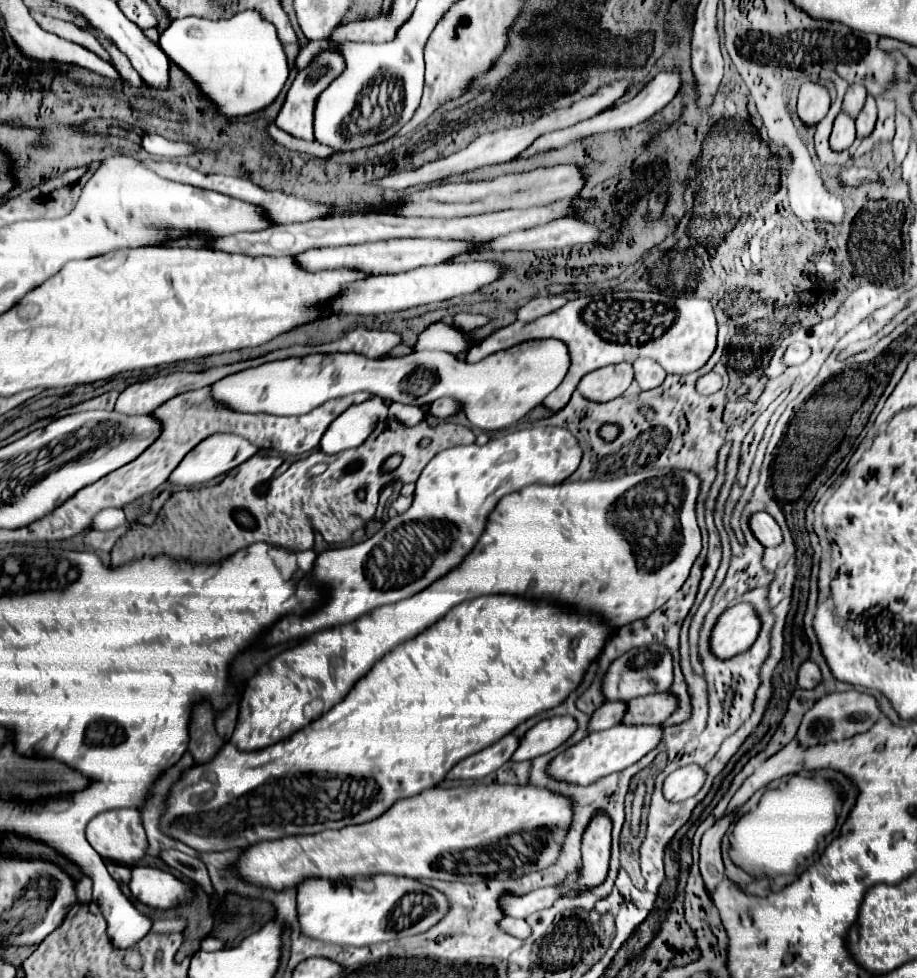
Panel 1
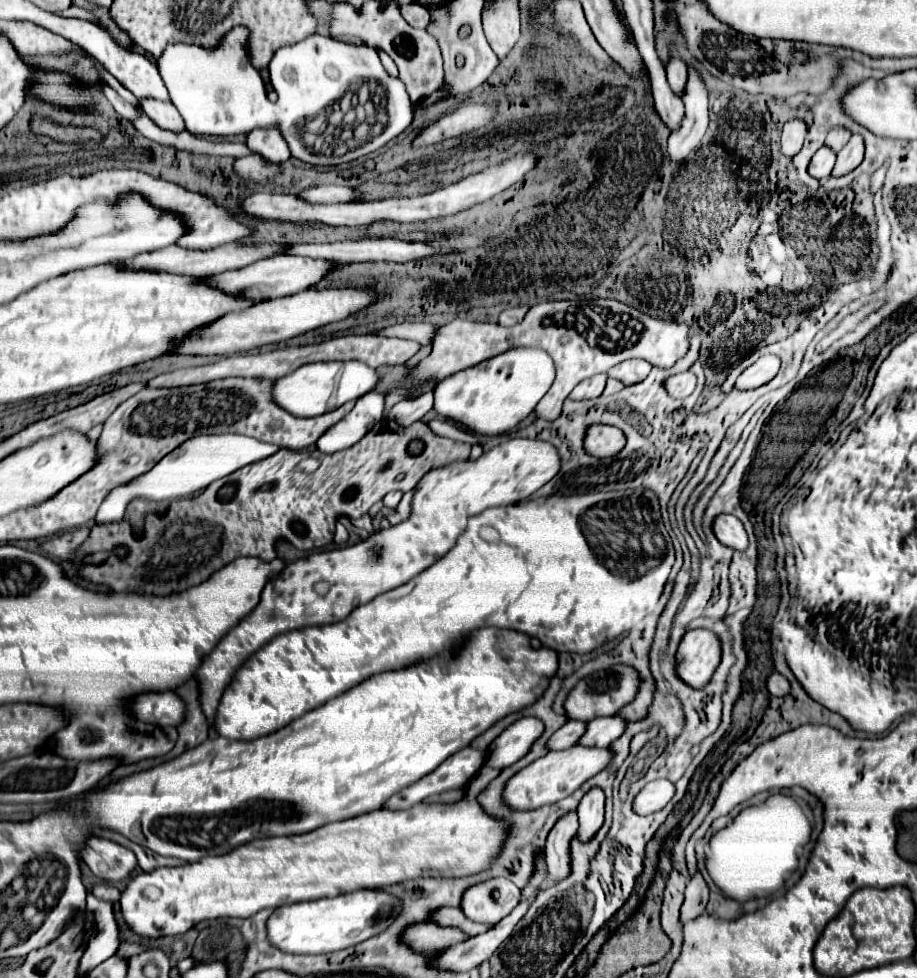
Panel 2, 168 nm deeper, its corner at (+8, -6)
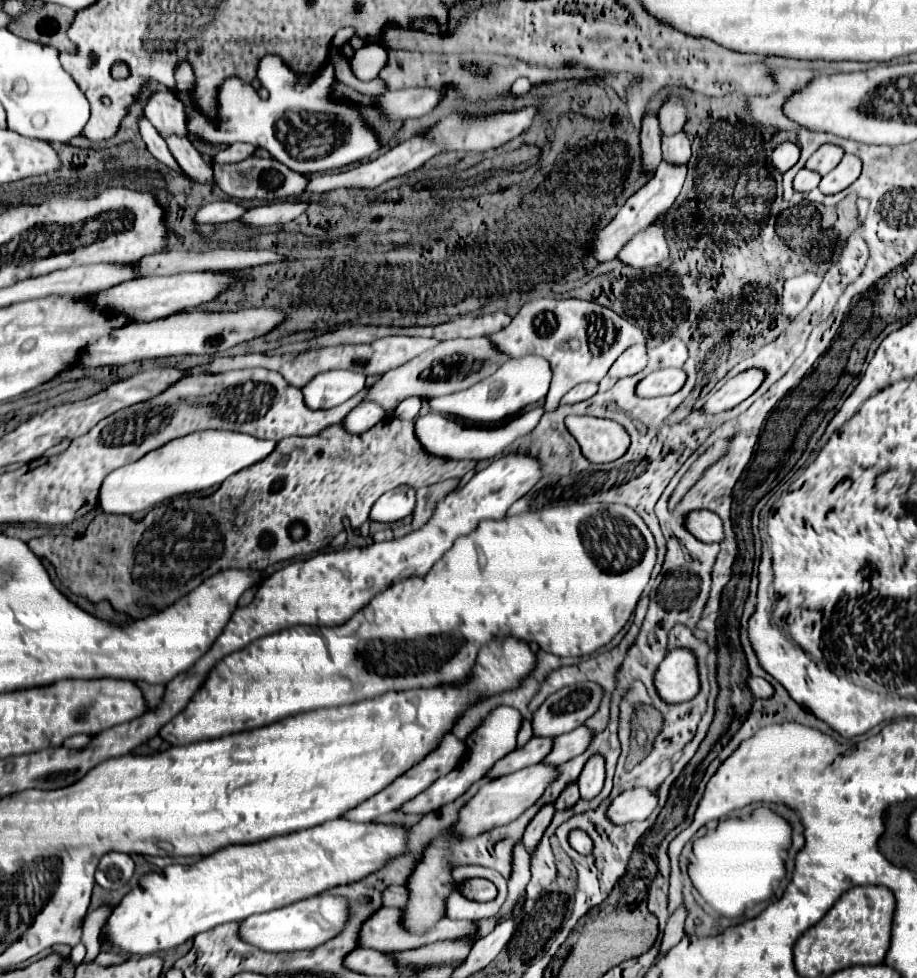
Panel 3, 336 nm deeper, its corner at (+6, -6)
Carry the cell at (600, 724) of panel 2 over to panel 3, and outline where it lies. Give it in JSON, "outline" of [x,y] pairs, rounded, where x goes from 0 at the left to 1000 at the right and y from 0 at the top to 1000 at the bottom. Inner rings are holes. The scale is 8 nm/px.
{"outline":[[[634,741],[631,745],[625,745],[621,749],[614,749],[614,752],[605,754],[603,756],[603,766],[599,768],[599,772],[590,780],[594,780],[594,782],[612,782],[612,780],[634,772],[642,762],[644,752],[647,749],[640,743]]]}

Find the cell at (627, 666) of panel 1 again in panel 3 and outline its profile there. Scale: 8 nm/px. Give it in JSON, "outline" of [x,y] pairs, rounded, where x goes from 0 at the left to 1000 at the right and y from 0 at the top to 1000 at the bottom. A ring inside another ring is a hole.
{"outline":[[[644,696],[610,704],[599,711],[586,727],[581,727],[581,754],[607,754],[629,745],[651,727],[653,717],[655,702]]]}

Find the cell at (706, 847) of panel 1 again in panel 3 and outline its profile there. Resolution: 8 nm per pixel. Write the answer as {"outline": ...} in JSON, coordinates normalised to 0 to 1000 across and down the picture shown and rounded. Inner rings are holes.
{"outline":[[[738,929],[738,931],[730,938],[730,942],[727,942],[727,946],[725,946],[725,952],[723,952],[721,966],[719,966],[719,976],[716,976],[714,983],[719,983],[721,979],[725,979],[725,974],[727,974],[734,966],[738,966],[738,964],[743,962],[743,958],[745,958],[747,936],[749,936],[747,929]]]}

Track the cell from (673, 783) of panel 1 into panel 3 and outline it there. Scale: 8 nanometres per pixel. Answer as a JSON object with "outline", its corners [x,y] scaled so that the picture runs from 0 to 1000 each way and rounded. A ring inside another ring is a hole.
{"outline":[[[695,805],[695,807],[686,807],[686,809],[679,809],[677,813],[673,813],[664,821],[660,835],[671,844],[701,839],[708,835],[708,831],[714,827],[714,823],[716,823],[714,811],[708,807]]]}

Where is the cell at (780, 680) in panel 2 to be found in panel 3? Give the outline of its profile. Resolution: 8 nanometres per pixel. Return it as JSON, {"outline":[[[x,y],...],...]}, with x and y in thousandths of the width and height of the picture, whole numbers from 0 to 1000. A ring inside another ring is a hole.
{"outline":[[[817,692],[815,702],[821,709],[821,713],[826,713],[826,715],[839,715],[843,711],[843,702],[830,692]]]}

